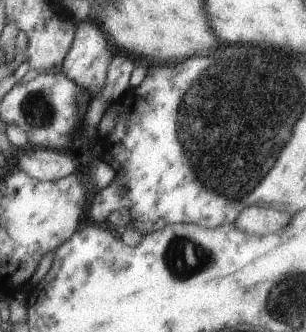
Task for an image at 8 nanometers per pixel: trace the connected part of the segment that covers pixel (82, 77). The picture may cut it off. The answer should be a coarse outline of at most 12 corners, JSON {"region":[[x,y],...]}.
{"region":[[77,22],[62,71],[100,97],[114,53],[96,22]]}

